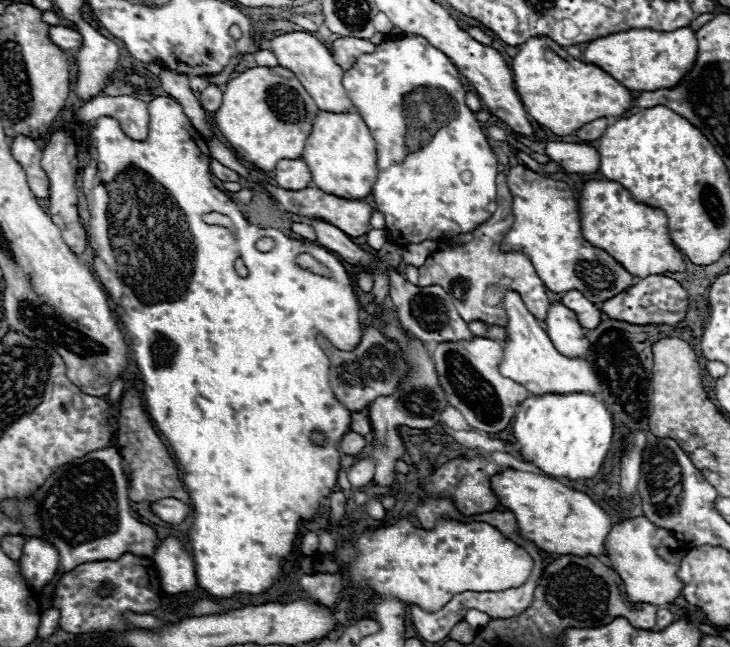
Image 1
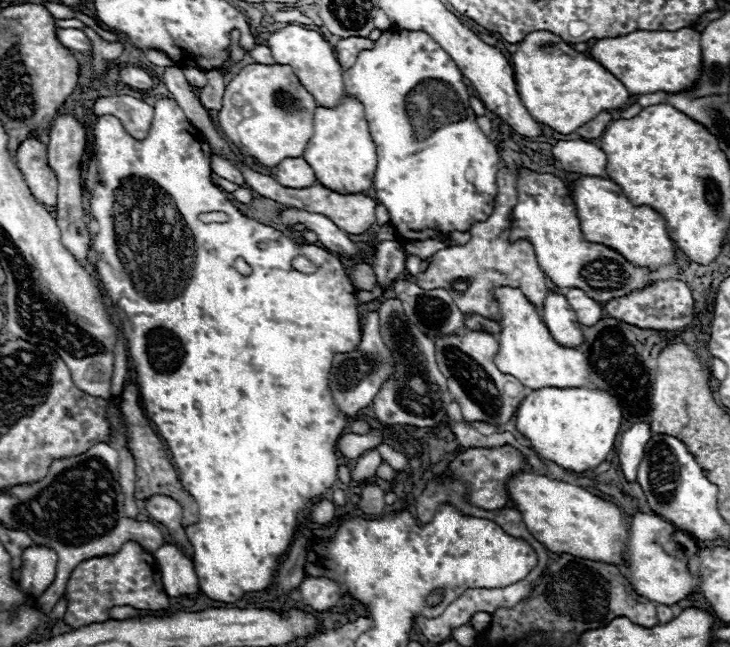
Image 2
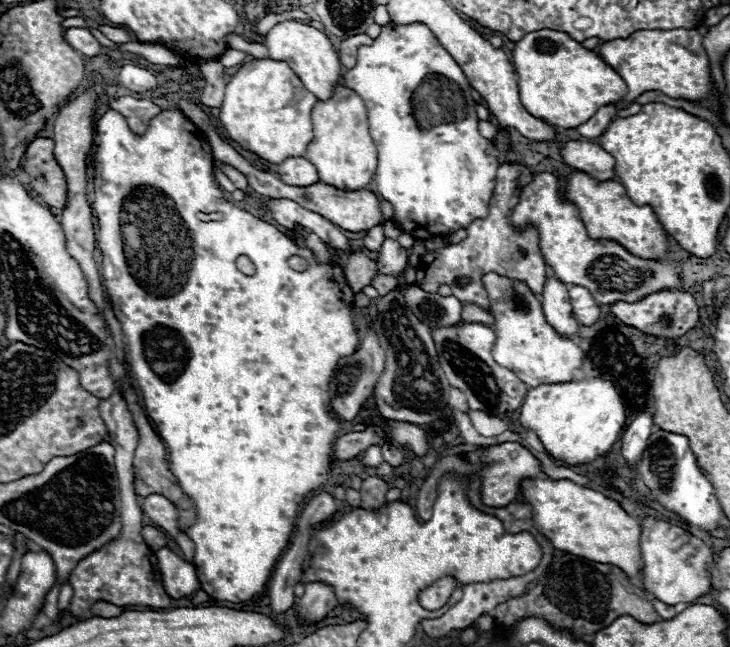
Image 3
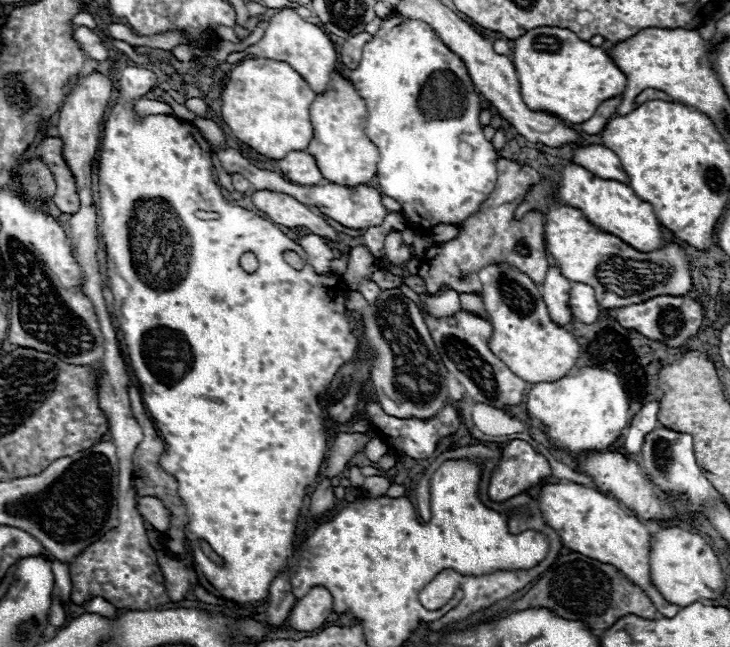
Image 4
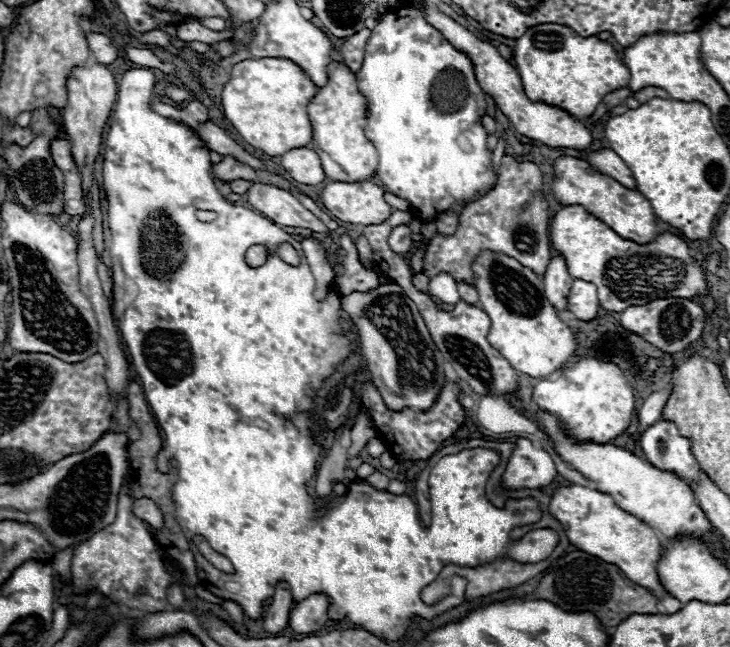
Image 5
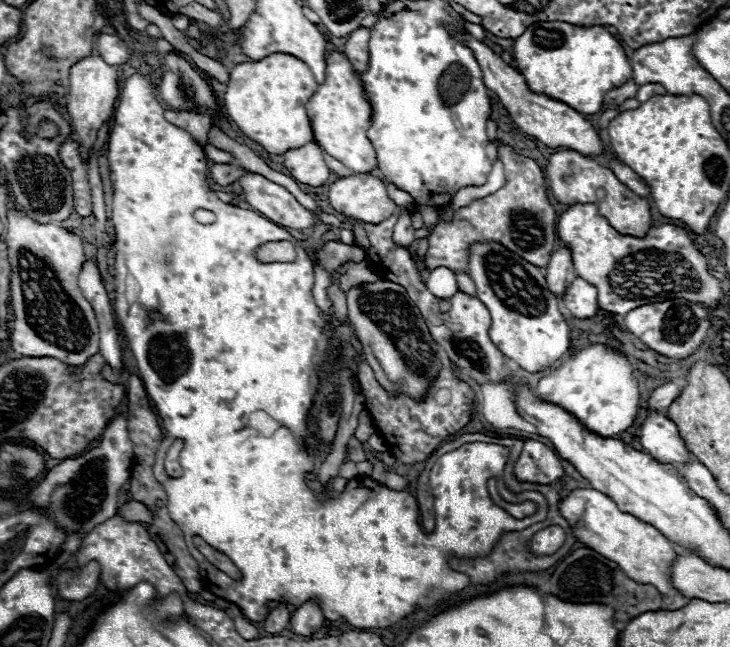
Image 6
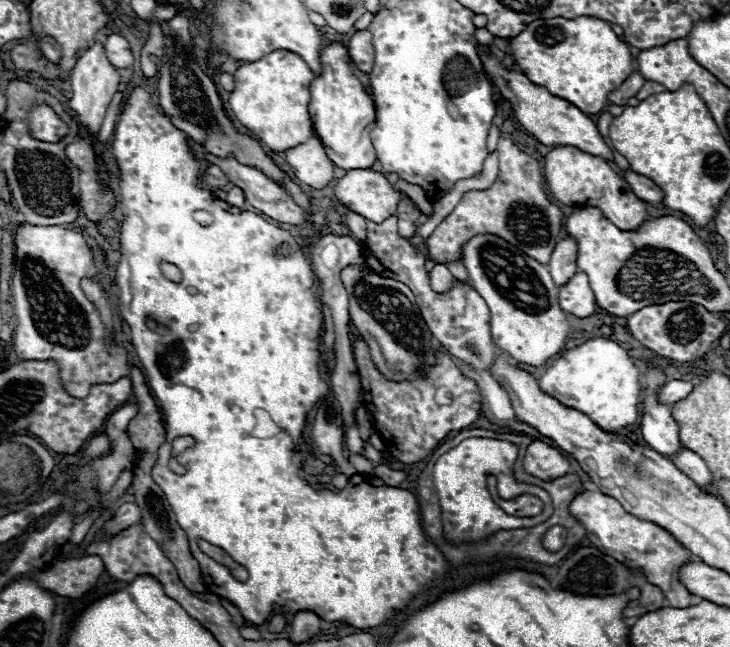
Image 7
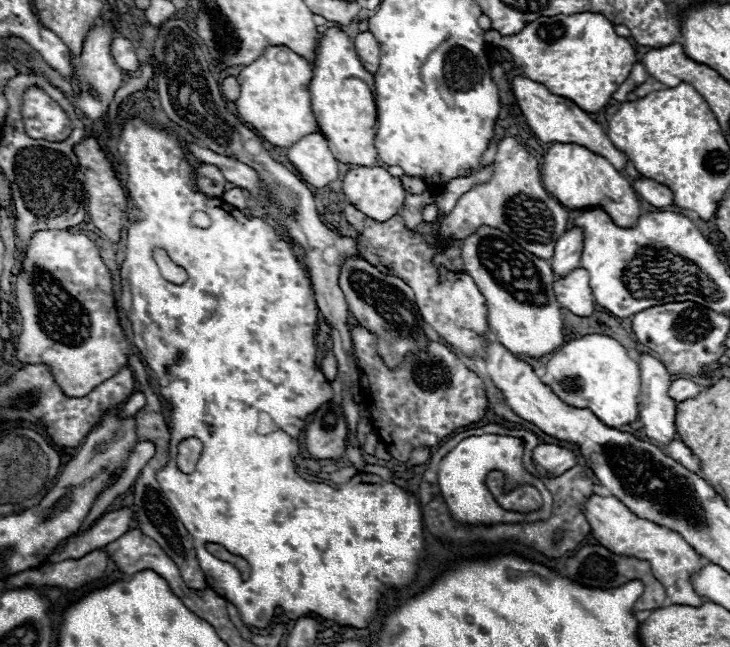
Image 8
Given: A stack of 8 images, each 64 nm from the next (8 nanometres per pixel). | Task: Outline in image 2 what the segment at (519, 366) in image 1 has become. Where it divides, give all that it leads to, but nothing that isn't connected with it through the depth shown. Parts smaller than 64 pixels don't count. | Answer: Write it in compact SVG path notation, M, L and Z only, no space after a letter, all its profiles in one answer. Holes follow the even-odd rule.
M496 288L496 298L500 300L502 310L502 332L498 334L500 352L496 354L496 366L500 372L518 378L530 390L588 386L588 358L580 350L562 348L556 344L548 328L542 324L538 310L518 288Z

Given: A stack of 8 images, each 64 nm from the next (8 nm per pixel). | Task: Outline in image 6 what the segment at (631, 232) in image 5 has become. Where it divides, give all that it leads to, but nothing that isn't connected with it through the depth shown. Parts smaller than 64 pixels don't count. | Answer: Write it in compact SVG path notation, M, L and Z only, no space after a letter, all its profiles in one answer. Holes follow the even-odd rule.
M560 150L552 154L546 166L546 176L550 180L550 190L558 202L598 206L598 214L604 216L612 224L612 228L624 236L644 238L652 228L650 202L620 184L620 180L616 180L616 176L606 166L588 156L582 156L576 150Z

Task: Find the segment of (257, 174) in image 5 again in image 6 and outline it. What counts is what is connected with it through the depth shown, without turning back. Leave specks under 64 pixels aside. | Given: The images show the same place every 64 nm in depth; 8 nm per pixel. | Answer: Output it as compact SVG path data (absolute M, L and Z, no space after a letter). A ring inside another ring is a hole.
M214 164L210 166L210 178L220 184L220 186L228 186L232 182L236 182L242 174L246 174L246 170L238 164Z

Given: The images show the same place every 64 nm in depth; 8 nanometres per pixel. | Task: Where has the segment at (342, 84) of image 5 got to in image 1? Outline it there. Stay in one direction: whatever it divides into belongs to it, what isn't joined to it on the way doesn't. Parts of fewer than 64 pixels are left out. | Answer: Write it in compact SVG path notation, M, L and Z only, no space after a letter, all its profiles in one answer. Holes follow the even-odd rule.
M318 112L312 134L306 140L302 160L308 164L312 174L312 186L328 192L332 196L340 196L344 200L362 200L372 192L376 182L376 144L374 138L360 120L358 112L350 114L332 114Z

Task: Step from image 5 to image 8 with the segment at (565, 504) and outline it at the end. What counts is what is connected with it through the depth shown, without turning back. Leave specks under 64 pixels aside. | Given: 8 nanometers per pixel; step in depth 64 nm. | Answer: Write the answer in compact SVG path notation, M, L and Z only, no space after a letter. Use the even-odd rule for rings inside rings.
M592 494L582 504L582 510L584 510L584 516L590 524L590 530L592 530L590 534L600 546L604 546L610 552L616 552L620 556L632 556L632 558L650 562L654 578L664 586L666 596L672 604L680 604L680 606L700 606L702 604L702 598L694 592L694 588L690 584L690 572L700 570L702 566L708 564L708 560L700 558L684 542L684 538L680 534L676 534L664 526L658 526L650 520L638 518L614 496Z

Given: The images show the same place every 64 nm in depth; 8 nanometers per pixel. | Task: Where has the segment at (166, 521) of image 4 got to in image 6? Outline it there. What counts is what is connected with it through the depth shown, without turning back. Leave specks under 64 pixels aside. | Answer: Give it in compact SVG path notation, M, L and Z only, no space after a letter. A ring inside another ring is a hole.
M136 500L128 502L128 504L122 506L122 512L124 512L126 520L132 520L132 522L148 522L148 524L152 524L152 512L150 512L148 506L142 504L142 502L136 502Z

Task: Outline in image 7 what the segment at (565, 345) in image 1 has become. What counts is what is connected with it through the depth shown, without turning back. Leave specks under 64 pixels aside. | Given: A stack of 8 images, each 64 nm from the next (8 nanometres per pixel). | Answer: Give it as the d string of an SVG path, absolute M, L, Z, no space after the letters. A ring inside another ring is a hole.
M560 240L548 262L548 272L556 288L562 288L578 270L576 270L576 240Z

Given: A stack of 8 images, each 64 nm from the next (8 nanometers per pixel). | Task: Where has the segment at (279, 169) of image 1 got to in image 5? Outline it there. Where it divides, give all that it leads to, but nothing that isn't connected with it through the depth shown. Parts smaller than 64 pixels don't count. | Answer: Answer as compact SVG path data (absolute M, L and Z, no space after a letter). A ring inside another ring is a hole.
M294 148L282 156L280 164L296 182L302 182L302 184L314 186L324 182L326 178L320 158L312 148Z

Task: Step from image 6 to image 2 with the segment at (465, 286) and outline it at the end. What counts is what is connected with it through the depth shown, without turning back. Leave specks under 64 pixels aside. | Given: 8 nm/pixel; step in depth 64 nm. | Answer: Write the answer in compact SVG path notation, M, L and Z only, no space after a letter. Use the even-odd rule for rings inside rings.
M466 316L464 318L464 322L466 322L466 326L470 328L470 330L478 330L478 332L486 332L486 334L500 334L500 324L498 322L492 322L492 320L486 320L486 318L482 318L482 316Z

